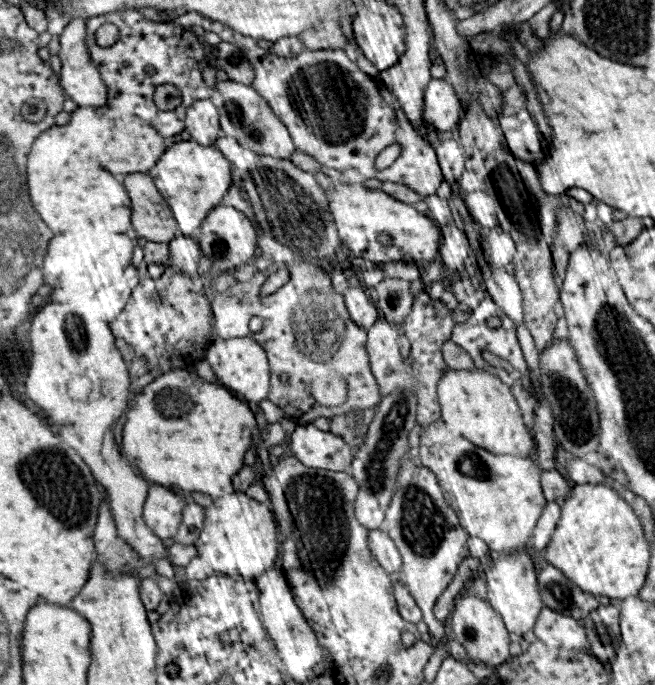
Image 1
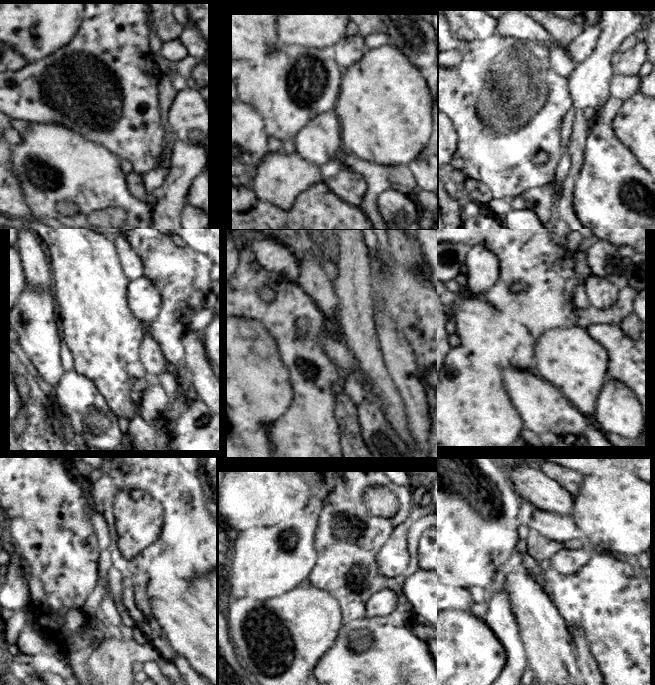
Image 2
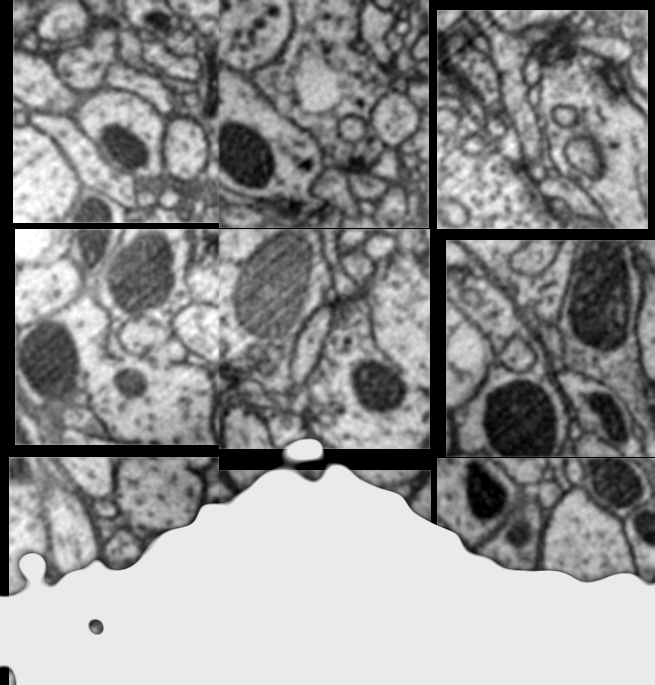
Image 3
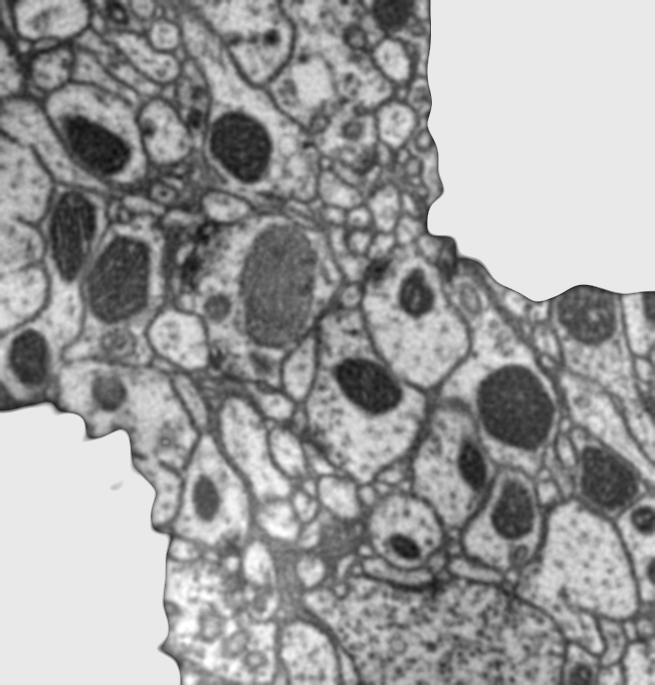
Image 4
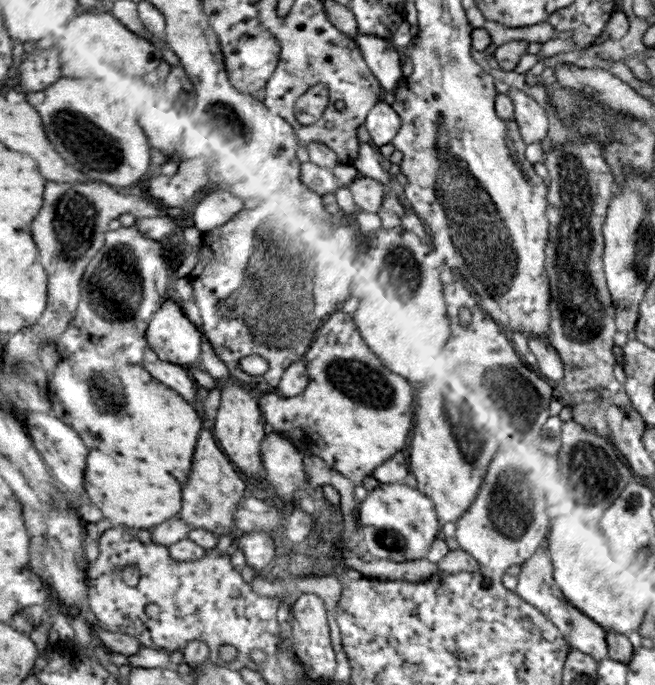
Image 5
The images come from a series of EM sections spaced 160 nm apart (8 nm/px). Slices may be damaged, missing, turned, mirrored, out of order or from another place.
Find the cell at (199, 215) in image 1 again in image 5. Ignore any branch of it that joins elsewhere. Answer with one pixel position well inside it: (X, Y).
(95, 128)

